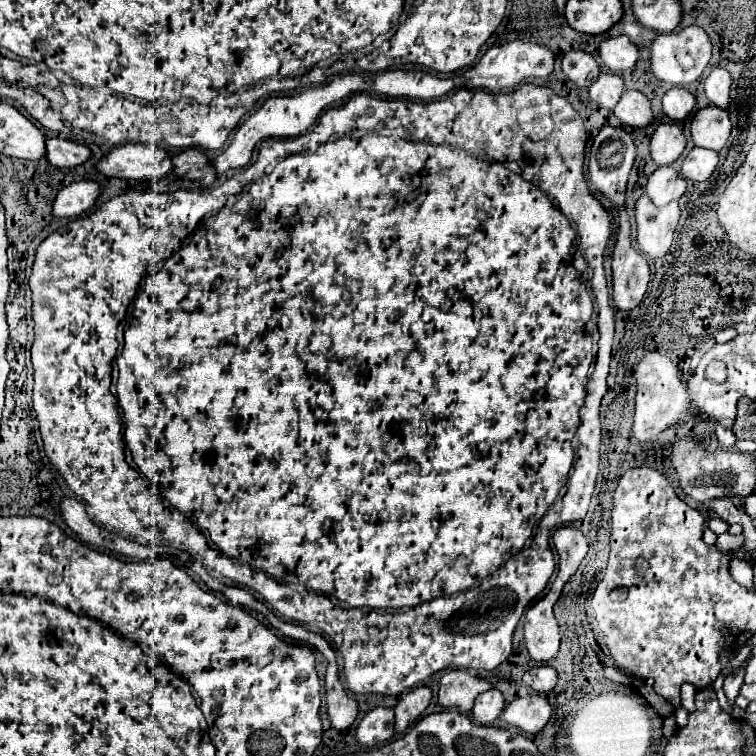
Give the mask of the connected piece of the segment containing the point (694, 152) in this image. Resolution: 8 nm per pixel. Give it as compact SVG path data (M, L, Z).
M692 148L682 162L682 176L692 182L708 180L718 164L718 152L708 148Z

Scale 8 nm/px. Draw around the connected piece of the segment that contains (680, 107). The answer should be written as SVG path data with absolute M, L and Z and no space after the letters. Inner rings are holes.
M670 88L662 98L662 112L670 120L684 120L696 106L696 98L684 88Z

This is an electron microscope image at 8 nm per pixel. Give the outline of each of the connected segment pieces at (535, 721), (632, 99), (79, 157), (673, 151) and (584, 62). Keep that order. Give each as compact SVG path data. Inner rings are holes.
M530 694L530 696L524 696L524 698L514 698L500 714L500 720L510 724L510 726L516 726L524 732L530 732L530 734L536 734L540 732L546 722L550 720L550 704L544 696L538 696L538 694Z
M626 90L612 112L622 124L628 124L632 128L648 126L654 120L648 98L638 90Z
M48 138L46 140L46 158L50 164L58 168L72 168L90 158L90 150L84 144L76 144L70 140Z
M672 122L658 124L650 138L650 154L658 166L672 164L682 154L684 146L686 146L686 138L682 130Z
M572 50L562 56L562 72L576 86L590 86L598 78L600 66L588 52Z

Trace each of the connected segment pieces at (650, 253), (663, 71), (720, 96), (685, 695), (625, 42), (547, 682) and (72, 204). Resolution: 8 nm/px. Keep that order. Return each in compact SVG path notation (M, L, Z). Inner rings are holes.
M642 194L636 200L636 240L640 250L648 258L660 258L668 252L672 244L672 234L678 224L680 208L678 202L670 202L664 208L652 204L652 200Z
M686 26L680 32L670 34L658 34L650 44L650 68L652 74L666 84L672 86L688 86L696 82L704 68L708 66L712 56L712 44L708 34L700 26Z
M712 68L712 72L708 74L708 78L704 82L704 92L706 92L706 98L710 100L710 104L720 106L720 108L728 108L730 84L732 84L732 78L726 70Z
M684 684L684 686L682 686L682 706L684 706L688 712L694 710L694 692L696 692L696 688L694 688L692 684Z
M616 36L602 40L598 56L608 70L624 72L628 68L634 68L638 60L638 48L626 36Z
M532 666L522 680L536 692L550 692L556 686L558 674L552 666Z
M74 182L66 188L62 188L54 200L52 214L58 218L76 218L88 208L94 206L96 198L100 194L100 186L96 182Z

